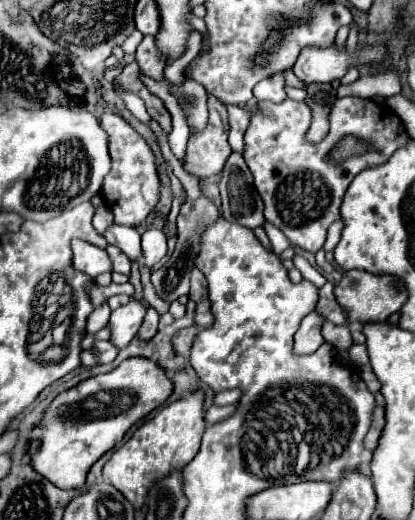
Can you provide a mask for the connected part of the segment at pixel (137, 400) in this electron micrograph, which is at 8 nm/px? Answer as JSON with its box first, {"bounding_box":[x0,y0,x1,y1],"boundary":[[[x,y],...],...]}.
{"bounding_box":[32,358,172,488],"boundary":[[[128,358],[112,372],[88,378],[78,388],[62,392],[38,424],[44,428],[44,434],[40,438],[40,450],[32,456],[34,470],[58,488],[82,488],[90,466],[104,452],[112,450],[138,420],[164,404],[172,390],[172,380],[156,360]]]}

